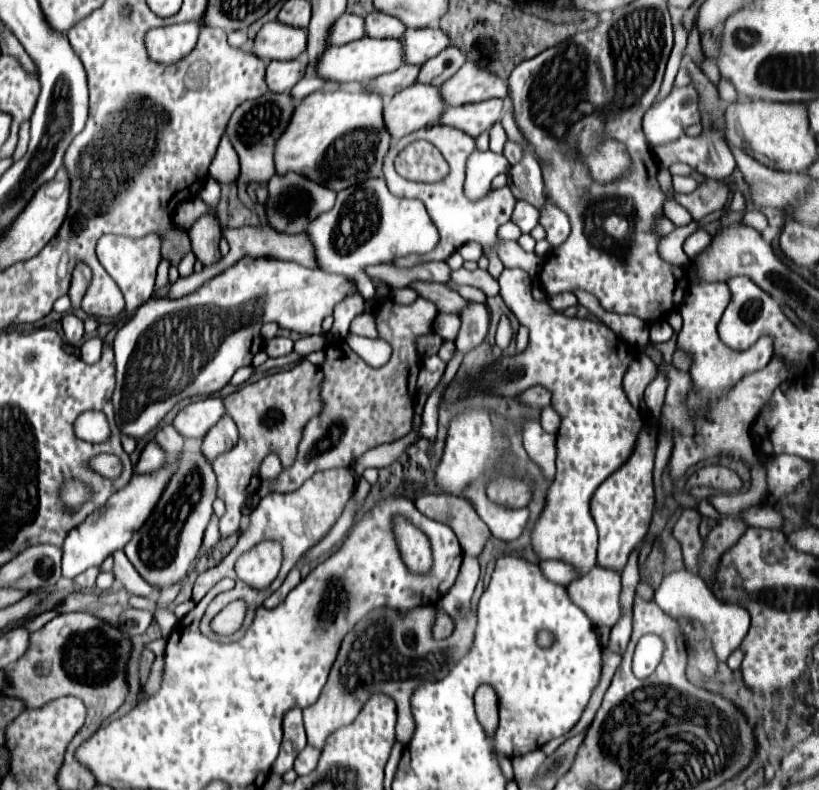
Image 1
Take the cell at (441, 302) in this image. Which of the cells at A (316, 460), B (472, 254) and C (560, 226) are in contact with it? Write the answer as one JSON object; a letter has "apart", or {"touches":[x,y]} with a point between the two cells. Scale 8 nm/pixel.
{"A":{"touches":[431,300]},"B":"apart","C":"apart"}

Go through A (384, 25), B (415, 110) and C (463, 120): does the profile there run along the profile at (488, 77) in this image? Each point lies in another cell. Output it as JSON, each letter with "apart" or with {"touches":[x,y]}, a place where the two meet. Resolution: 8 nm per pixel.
{"A":"apart","B":{"touches":[442,97]},"C":{"touches":[478,102]}}

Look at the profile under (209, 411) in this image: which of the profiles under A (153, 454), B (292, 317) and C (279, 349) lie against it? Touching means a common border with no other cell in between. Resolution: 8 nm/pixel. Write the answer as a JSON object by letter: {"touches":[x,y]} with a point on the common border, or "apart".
{"A":"apart","B":{"touches":[203,396]},"C":"apart"}

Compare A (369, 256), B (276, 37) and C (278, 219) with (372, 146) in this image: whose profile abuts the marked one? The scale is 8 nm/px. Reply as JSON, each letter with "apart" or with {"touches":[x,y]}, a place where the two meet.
{"A":{"touches":[359,182]},"B":"apart","C":{"touches":[309,178]}}

